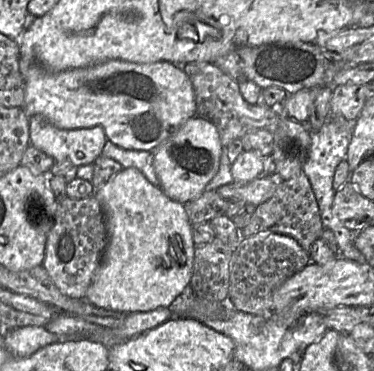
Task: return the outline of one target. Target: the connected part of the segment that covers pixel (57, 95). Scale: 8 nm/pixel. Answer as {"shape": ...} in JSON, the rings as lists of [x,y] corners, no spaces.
{"shape":[[[111,59],[61,72],[31,66],[25,76],[24,110],[30,116],[41,116],[60,129],[102,127],[107,140],[127,150],[153,151],[173,136],[190,118],[196,116],[194,88],[181,66],[168,61],[133,63]]]}

